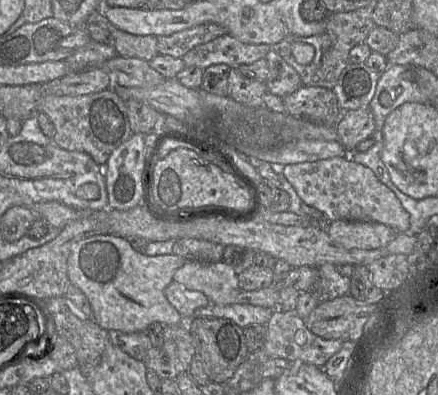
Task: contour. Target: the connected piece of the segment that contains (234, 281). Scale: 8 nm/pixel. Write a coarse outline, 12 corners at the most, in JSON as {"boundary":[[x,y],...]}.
{"boundary":[[186,260],[173,280],[210,303],[237,303],[238,275],[223,261]]}

